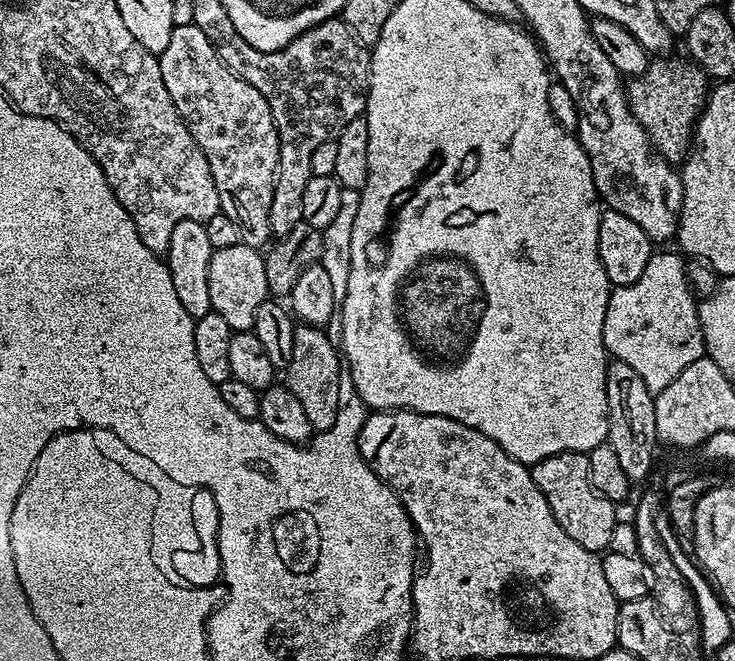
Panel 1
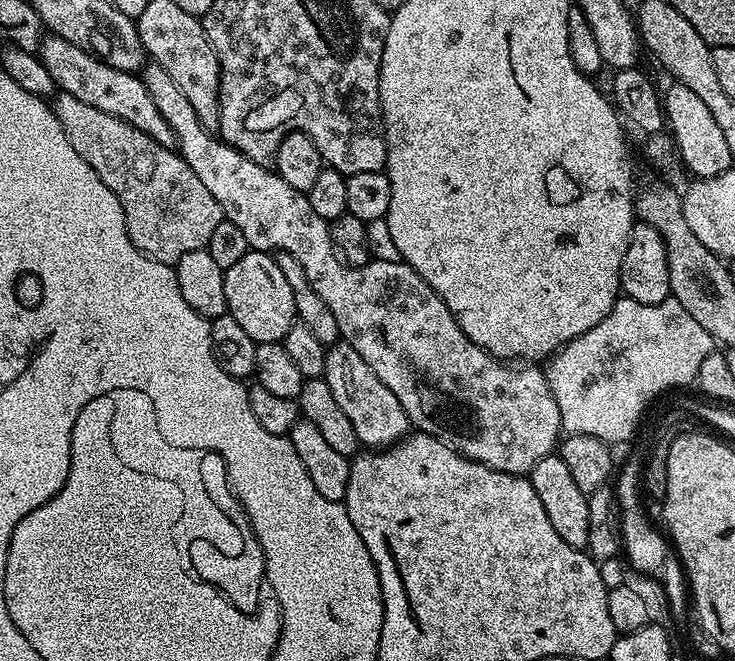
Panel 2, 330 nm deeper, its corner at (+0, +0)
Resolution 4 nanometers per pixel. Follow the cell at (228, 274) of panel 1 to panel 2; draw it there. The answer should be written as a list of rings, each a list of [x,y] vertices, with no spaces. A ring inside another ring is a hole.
[[[249,250],[224,271],[223,282],[227,313],[237,320],[254,342],[272,344],[283,341],[286,331],[297,321],[296,307],[290,282],[283,277],[273,255]]]

